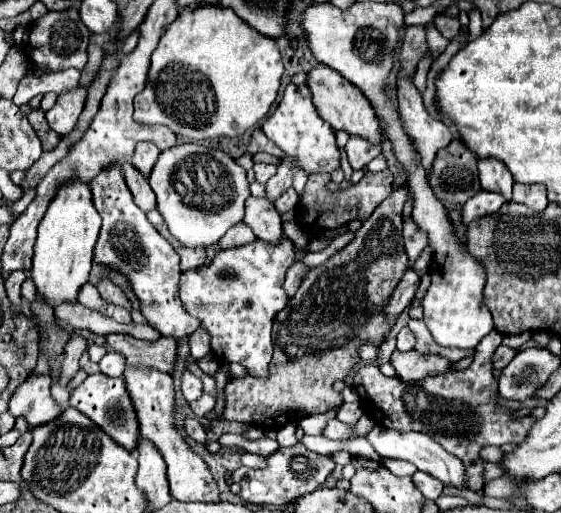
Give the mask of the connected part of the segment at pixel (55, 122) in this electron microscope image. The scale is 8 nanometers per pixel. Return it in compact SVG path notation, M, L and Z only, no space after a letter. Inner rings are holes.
M83 86L61 92L57 96L55 106L49 110L49 114L45 114L45 118L49 116L47 122L51 130L55 130L59 136L67 136L75 128L77 118L83 112L85 98L87 98L87 88Z

